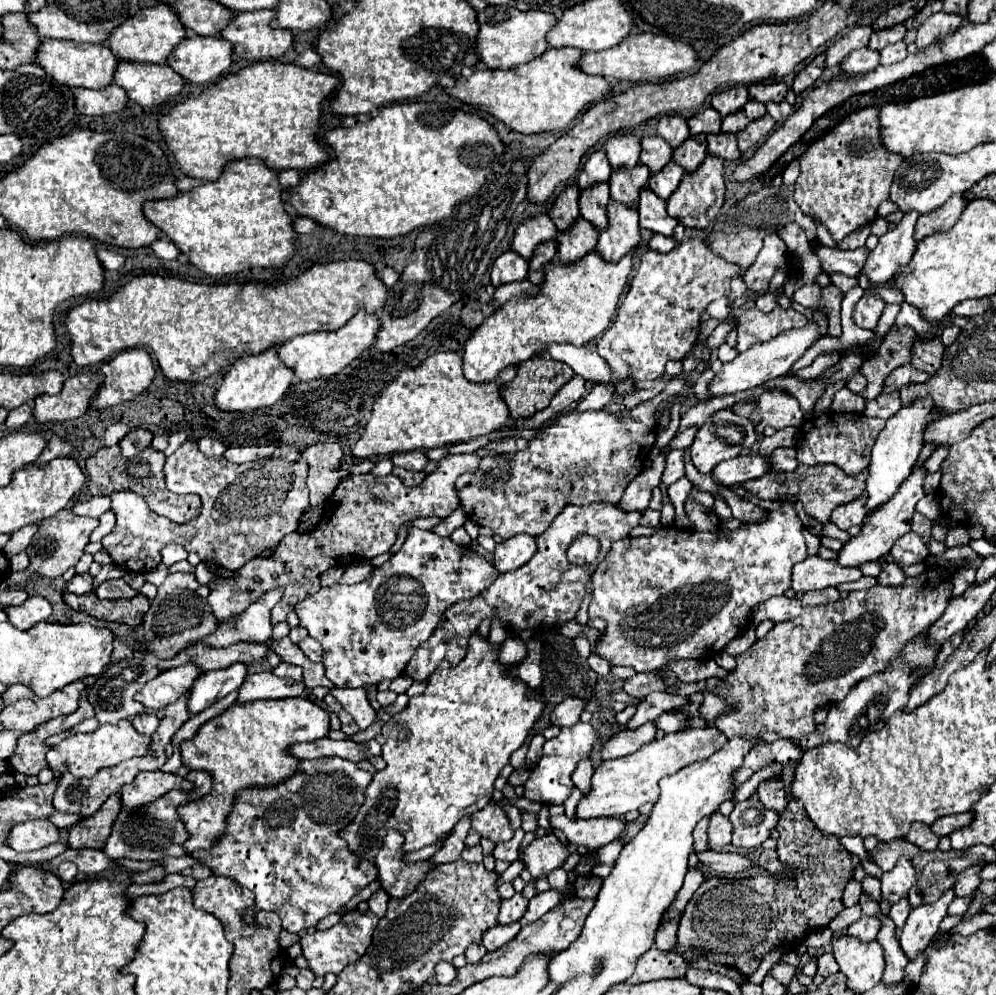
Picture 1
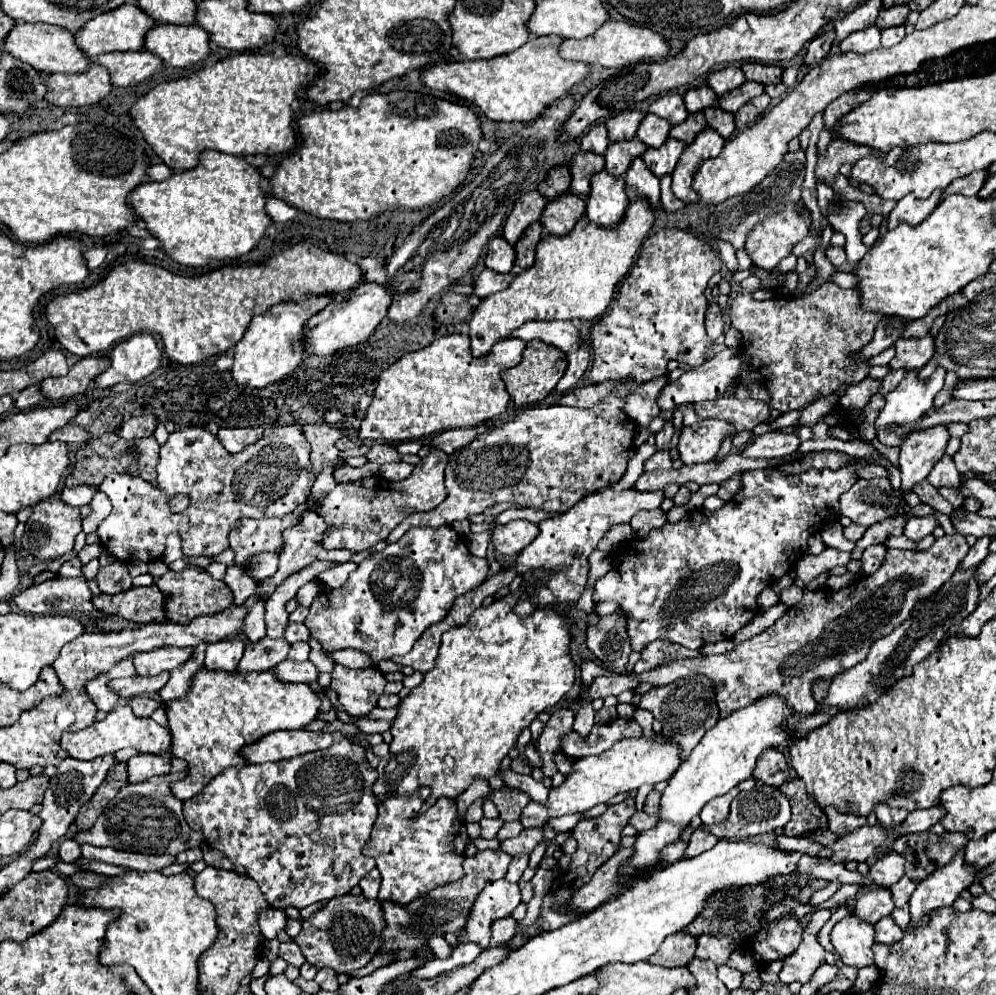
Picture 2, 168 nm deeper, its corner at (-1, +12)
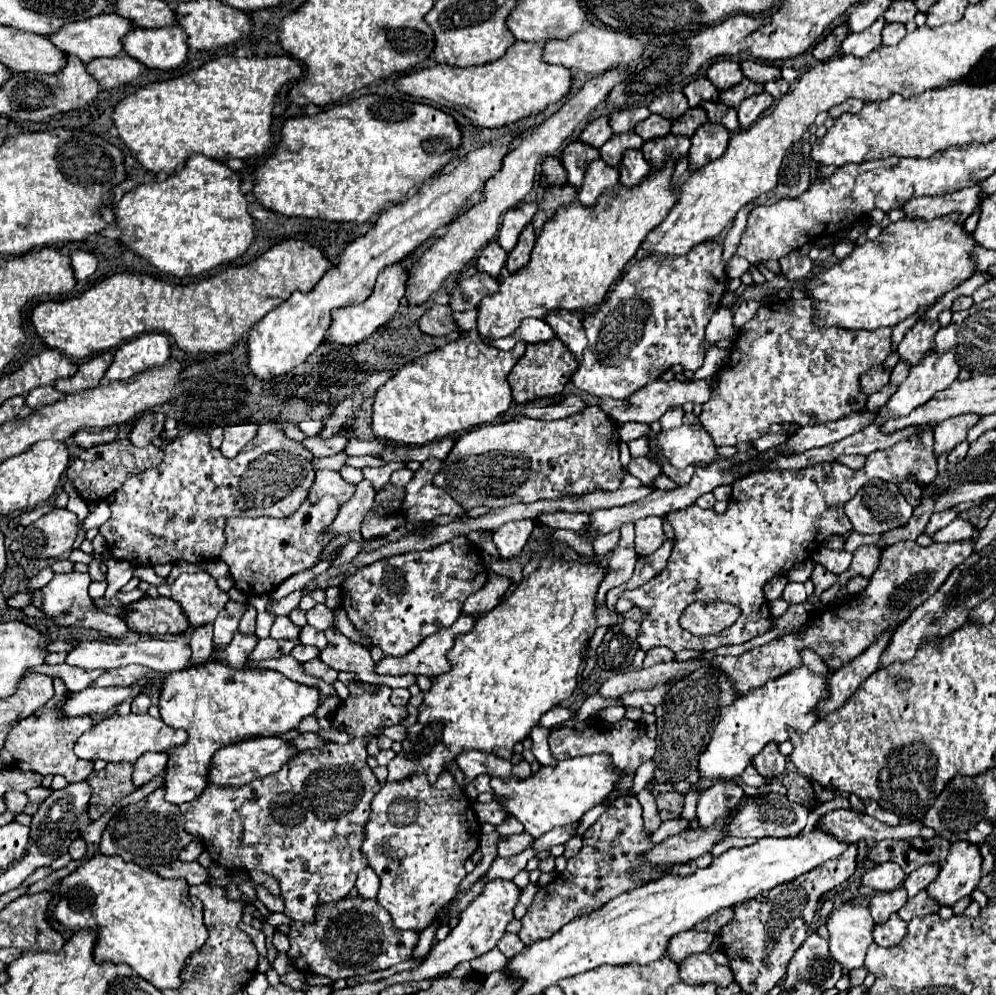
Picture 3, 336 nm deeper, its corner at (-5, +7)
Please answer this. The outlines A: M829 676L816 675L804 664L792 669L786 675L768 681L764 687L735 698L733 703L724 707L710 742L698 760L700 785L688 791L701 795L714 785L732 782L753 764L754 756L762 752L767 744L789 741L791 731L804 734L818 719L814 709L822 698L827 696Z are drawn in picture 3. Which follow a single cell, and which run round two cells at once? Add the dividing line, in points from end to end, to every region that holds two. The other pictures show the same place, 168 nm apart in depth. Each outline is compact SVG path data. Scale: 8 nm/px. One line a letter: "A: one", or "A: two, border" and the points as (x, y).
A: one

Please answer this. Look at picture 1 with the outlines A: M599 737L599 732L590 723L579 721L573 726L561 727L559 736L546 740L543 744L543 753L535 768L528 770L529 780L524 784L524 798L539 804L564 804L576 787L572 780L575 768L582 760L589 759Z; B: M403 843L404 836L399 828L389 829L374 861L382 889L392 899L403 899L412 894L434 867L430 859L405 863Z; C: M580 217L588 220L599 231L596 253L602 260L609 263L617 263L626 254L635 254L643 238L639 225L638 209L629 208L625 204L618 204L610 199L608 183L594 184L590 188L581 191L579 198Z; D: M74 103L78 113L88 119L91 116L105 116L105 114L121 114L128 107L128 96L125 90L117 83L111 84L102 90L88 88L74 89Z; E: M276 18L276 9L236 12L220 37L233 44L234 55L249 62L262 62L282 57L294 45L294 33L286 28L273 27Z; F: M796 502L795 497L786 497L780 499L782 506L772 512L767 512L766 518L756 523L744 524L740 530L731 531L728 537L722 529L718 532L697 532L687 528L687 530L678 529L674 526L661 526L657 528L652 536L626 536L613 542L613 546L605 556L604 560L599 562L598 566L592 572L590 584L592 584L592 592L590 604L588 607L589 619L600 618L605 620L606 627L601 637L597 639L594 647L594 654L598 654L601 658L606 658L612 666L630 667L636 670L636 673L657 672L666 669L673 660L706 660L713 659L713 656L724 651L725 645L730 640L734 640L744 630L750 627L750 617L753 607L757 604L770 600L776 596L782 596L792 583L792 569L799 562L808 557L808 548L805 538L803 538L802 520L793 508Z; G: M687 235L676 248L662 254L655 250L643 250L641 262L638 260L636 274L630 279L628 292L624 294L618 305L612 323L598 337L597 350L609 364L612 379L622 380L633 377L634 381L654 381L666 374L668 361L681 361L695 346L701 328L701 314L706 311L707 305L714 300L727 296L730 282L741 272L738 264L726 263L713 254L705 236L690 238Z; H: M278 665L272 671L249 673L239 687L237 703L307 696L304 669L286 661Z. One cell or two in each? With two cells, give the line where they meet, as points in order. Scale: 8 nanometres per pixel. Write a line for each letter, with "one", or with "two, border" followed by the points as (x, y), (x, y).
A: one
B: one
C: two, border (609, 198), (605, 206), (608, 225), (605, 229), (599, 231)
D: one
E: one
F: one
G: one
H: two, border (272, 670), (279, 677), (296, 681), (302, 680)

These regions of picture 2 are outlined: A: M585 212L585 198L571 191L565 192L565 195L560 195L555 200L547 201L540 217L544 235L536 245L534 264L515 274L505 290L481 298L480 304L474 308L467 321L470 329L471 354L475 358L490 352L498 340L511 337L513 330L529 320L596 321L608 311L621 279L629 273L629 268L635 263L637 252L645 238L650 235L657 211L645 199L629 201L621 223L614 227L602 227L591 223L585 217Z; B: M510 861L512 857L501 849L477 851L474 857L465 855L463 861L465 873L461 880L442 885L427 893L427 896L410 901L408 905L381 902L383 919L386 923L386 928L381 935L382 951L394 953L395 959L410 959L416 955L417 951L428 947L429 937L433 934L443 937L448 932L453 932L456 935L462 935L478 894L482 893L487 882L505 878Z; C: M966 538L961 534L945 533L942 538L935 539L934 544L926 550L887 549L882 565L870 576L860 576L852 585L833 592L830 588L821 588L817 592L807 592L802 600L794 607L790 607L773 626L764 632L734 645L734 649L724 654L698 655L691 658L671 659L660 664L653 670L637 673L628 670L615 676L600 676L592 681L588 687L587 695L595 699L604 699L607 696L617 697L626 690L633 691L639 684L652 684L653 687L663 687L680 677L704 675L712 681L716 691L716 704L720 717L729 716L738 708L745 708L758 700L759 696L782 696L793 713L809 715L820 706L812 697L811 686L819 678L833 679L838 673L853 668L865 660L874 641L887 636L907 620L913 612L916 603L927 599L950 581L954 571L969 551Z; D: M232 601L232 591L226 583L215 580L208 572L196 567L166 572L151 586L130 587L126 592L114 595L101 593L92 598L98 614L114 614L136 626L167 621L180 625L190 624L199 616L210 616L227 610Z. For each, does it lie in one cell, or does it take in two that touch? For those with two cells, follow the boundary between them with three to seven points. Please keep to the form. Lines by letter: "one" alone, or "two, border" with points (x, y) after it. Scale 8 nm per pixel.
A: two, border (584, 215), (566, 233), (561, 235), (544, 234)
B: one
C: one
D: two, border (155, 582), (164, 597), (164, 610), (167, 620)

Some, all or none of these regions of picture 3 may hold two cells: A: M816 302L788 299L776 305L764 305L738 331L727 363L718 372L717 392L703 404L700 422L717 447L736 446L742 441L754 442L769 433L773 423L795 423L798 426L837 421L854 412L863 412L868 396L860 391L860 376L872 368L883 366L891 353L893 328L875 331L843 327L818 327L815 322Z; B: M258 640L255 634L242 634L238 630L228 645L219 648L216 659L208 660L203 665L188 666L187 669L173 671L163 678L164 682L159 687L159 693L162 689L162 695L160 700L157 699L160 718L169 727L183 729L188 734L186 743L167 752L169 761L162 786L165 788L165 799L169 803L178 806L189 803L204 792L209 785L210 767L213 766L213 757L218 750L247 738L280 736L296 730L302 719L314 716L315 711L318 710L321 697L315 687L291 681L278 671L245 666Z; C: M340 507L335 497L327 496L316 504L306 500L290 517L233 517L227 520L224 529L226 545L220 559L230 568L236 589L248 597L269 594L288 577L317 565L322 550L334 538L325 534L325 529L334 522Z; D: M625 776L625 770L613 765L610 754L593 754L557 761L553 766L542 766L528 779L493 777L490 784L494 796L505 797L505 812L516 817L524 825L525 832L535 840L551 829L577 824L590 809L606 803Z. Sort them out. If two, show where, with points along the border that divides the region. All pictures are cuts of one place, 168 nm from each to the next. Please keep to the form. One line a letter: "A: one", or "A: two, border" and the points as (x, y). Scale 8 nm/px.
A: one
B: two, border (216, 660), (232, 668), (245, 667)
C: one
D: one

